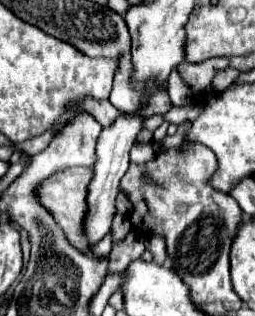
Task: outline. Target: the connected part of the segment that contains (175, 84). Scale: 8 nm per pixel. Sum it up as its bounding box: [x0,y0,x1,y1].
[168,68,192,106]

